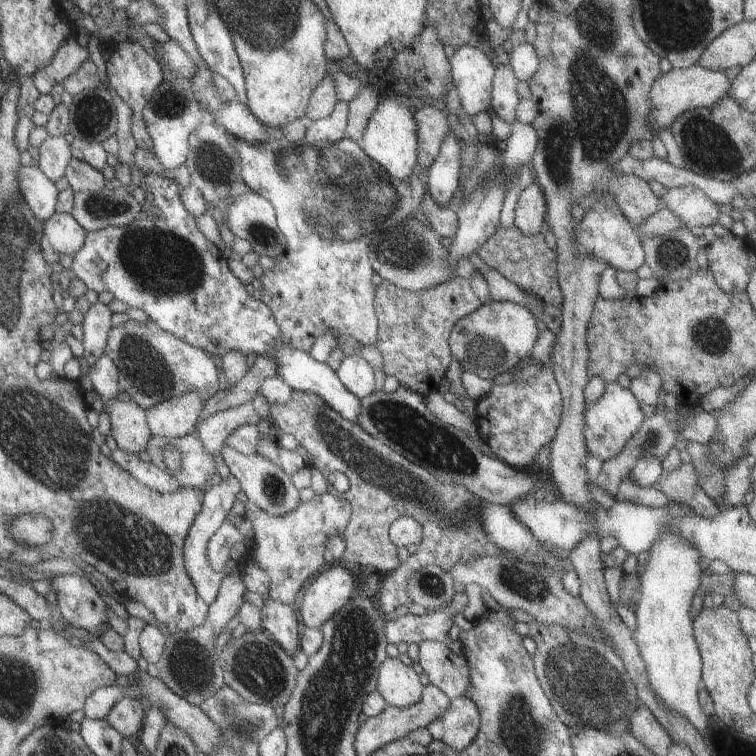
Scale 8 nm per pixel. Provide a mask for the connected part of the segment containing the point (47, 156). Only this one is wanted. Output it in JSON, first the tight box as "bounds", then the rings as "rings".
{"bounds":[39,135,75,182],"rings":[[[65,135],[48,137],[39,149],[40,166],[42,170],[53,180],[58,182],[60,178],[67,176],[67,170],[75,159],[72,144]]]}

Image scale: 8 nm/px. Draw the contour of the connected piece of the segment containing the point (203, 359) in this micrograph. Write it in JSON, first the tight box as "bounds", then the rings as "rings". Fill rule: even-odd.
{"bounds":[107,319,222,409],"rings":[[[152,319],[149,322],[130,320],[114,327],[110,333],[107,354],[119,364],[122,390],[127,392],[128,398],[145,409],[192,391],[198,391],[207,402],[220,392],[218,372],[222,366],[217,356],[164,330]]]}

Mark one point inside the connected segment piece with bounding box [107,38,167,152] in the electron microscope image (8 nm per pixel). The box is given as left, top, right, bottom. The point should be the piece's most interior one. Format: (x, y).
(135, 74)

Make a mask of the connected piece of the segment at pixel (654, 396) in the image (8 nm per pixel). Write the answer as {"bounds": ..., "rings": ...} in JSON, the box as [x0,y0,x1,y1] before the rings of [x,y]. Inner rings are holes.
{"bounds":[630,369,661,418],"rings":[[[642,369],[636,378],[630,381],[630,390],[640,403],[645,418],[650,418],[658,409],[657,403],[661,388],[661,376],[652,369]]]}

